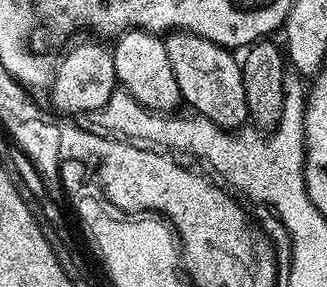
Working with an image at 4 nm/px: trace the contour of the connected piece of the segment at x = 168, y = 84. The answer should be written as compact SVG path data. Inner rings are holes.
M128 30L115 39L111 51L117 83L127 94L134 96L138 104L160 113L171 113L178 104L181 105L178 80L174 80L174 68L170 68L163 37L149 30Z

